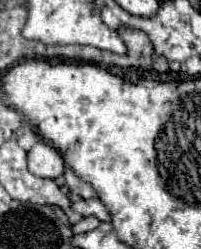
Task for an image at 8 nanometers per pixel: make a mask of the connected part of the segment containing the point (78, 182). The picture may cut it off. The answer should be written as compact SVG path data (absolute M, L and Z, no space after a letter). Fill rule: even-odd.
M66 167L66 171L64 171L64 179L66 179L68 189L70 189L74 195L78 195L78 197L82 197L82 199L92 199L92 197L96 197L96 191L92 189L92 185L86 183L86 181L82 181L70 167Z

